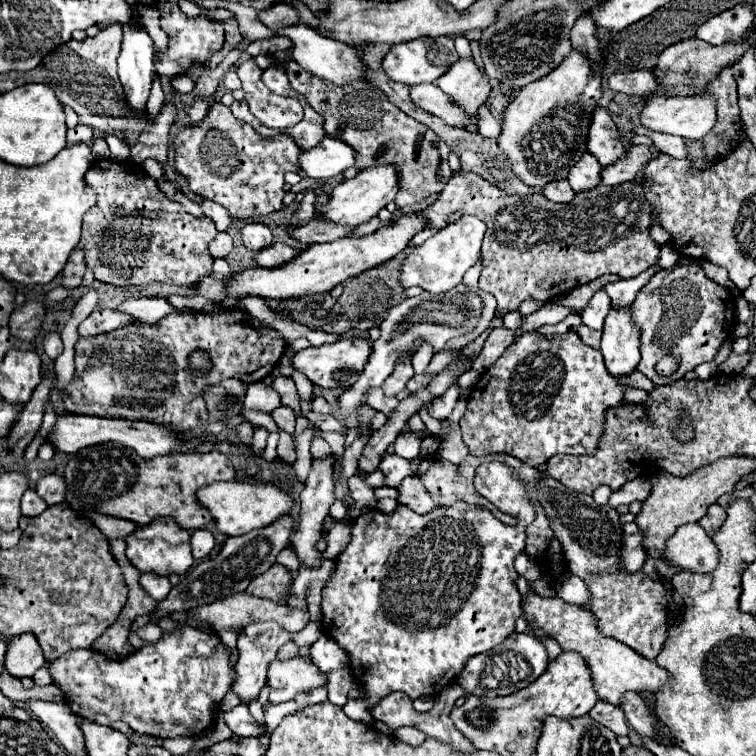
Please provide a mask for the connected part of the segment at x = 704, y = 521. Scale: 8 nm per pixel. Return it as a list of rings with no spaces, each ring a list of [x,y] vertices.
[[[713,504],[707,514],[701,518],[701,526],[707,528],[709,536],[713,536],[717,532],[717,528],[721,526],[721,522],[725,522],[725,508],[721,508],[719,504]]]

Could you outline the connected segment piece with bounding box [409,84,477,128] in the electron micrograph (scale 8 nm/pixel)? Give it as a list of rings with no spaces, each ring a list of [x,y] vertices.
[[[419,84],[419,86],[409,86],[409,98],[413,98],[413,104],[423,108],[425,112],[431,112],[439,118],[443,118],[449,126],[465,128],[471,122],[477,122],[477,118],[465,116],[461,108],[457,108],[449,96],[445,96],[435,84]]]

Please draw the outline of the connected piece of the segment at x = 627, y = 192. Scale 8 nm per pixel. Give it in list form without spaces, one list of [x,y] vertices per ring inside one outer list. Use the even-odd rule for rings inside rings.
[[[457,172],[447,182],[439,198],[425,208],[425,216],[429,216],[431,228],[445,228],[447,218],[453,212],[473,214],[487,224],[481,248],[483,270],[479,276],[479,288],[495,296],[497,316],[517,310],[519,304],[527,298],[545,302],[577,286],[589,284],[591,280],[603,274],[617,274],[623,280],[635,278],[659,260],[661,246],[649,234],[649,202],[645,200],[645,192],[639,182],[617,184],[617,188],[597,186],[575,194],[575,198],[569,204],[553,204],[543,194],[533,194],[525,198],[509,196],[503,190],[489,184],[487,180],[483,180],[481,176]]]

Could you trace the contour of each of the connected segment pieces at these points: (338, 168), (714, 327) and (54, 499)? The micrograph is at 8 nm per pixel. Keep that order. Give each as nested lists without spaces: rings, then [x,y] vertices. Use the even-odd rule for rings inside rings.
[[[325,138],[311,150],[301,152],[299,166],[313,180],[327,180],[339,176],[343,170],[351,168],[355,162],[355,152],[341,140]]]
[[[673,266],[657,272],[637,294],[633,302],[633,320],[641,328],[641,362],[637,364],[637,370],[653,384],[671,384],[681,380],[685,372],[695,366],[715,358],[719,346],[735,326],[735,298],[727,288],[707,278],[701,266]],[[667,354],[677,356],[681,366],[671,376],[659,376],[655,364]]]
[[[57,474],[43,476],[37,482],[35,492],[39,492],[39,496],[45,500],[47,506],[61,504],[65,500],[65,480],[63,480],[63,476],[57,476]]]

